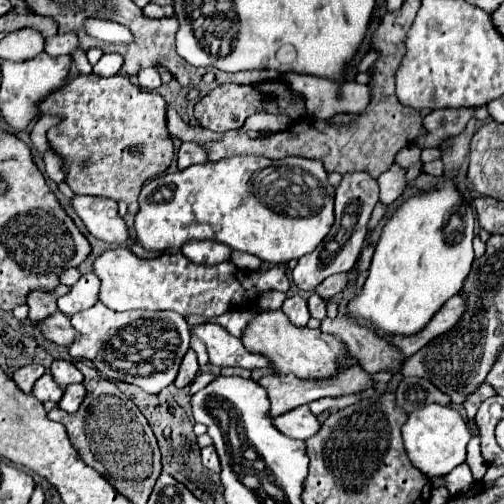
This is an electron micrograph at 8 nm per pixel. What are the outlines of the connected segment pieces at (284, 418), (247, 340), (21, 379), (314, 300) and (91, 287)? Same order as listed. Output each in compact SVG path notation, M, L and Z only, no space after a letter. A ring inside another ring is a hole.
M309 405L295 407L293 411L287 411L285 415L275 417L273 423L287 437L301 439L301 441L307 441L309 437L313 437L319 431L319 427L321 427L319 419L311 413Z
M261 311L245 329L243 333L243 345L247 351L265 355L269 363L273 365L275 373L283 375L295 375L297 379L331 379L341 369L337 365L337 359L347 351L345 343L335 339L329 333L323 333L321 329L309 329L309 327L295 327L285 313L277 311Z
M31 363L31 365L25 365L25 367L19 367L13 375L13 381L17 383L17 387L23 391L23 393L31 393L35 381L45 373L45 367L43 365L37 365L37 363Z
M313 293L309 297L309 313L311 313L311 317L315 317L319 321L325 319L325 301L317 293Z
M85 273L81 275L81 279L71 287L71 291L63 297L57 299L57 305L59 309L65 313L65 315L75 315L83 309L89 309L91 305L95 305L99 301L99 291L101 287L101 281L97 279L97 275L93 273Z

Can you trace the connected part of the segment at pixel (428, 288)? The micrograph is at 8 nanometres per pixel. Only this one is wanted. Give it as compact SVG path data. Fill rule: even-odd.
M451 179L437 191L401 203L383 227L367 281L357 297L347 303L349 317L359 323L371 323L373 329L385 335L417 335L461 291L475 259L471 245L475 221L471 207L463 205Z

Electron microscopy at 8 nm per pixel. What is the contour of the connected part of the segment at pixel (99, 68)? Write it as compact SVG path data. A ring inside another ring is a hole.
M109 53L99 59L99 63L93 67L93 73L99 77L113 77L115 73L119 73L121 65L123 65L123 57L119 53Z

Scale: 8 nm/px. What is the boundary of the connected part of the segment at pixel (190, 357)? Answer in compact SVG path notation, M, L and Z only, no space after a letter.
M193 349L187 351L187 355L183 357L183 363L181 363L181 369L179 369L179 375L175 379L175 385L177 387L185 387L189 385L199 373L199 363L197 363L197 355Z

